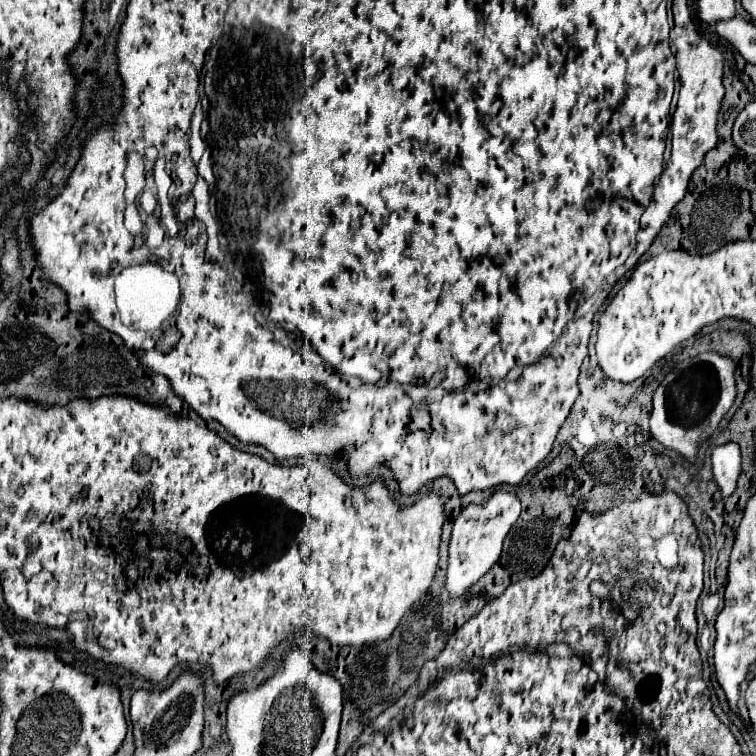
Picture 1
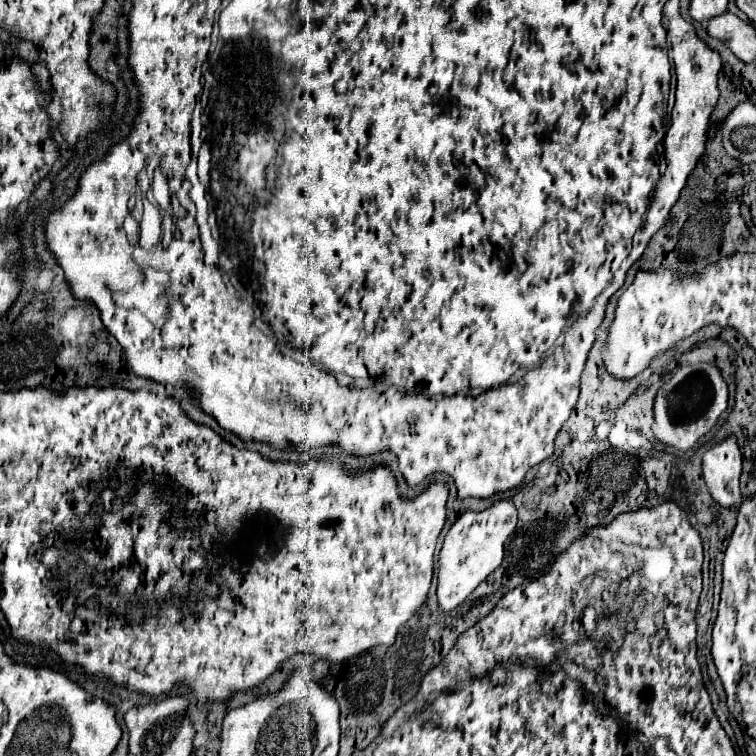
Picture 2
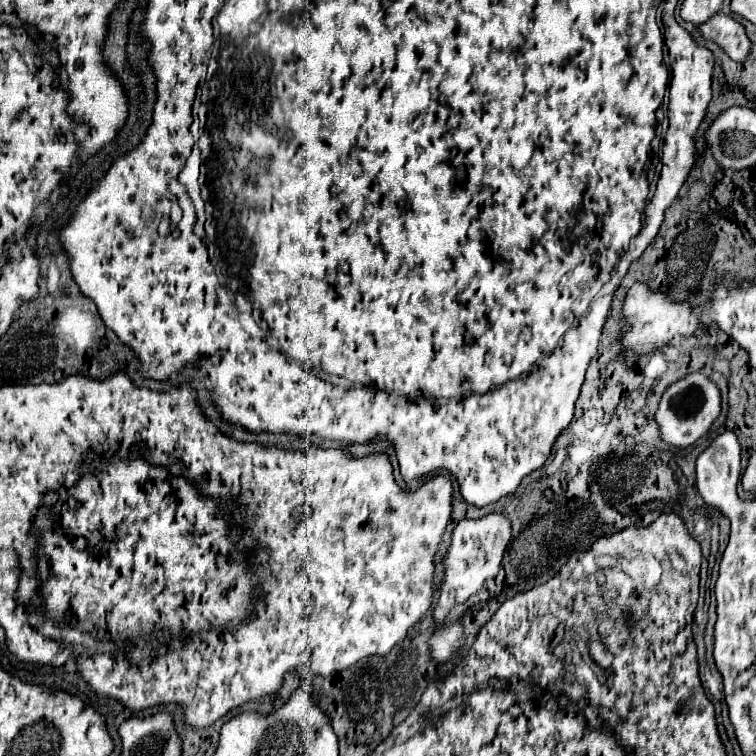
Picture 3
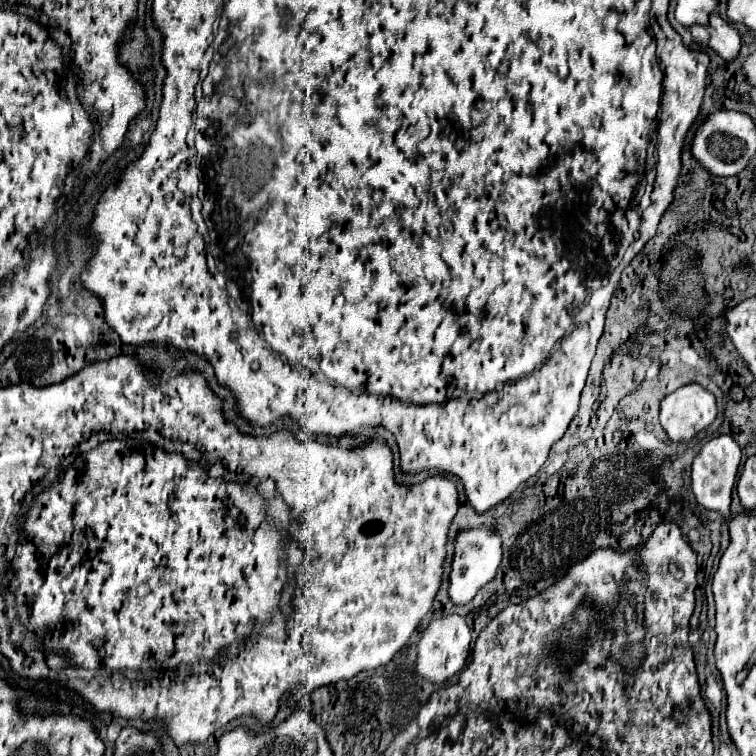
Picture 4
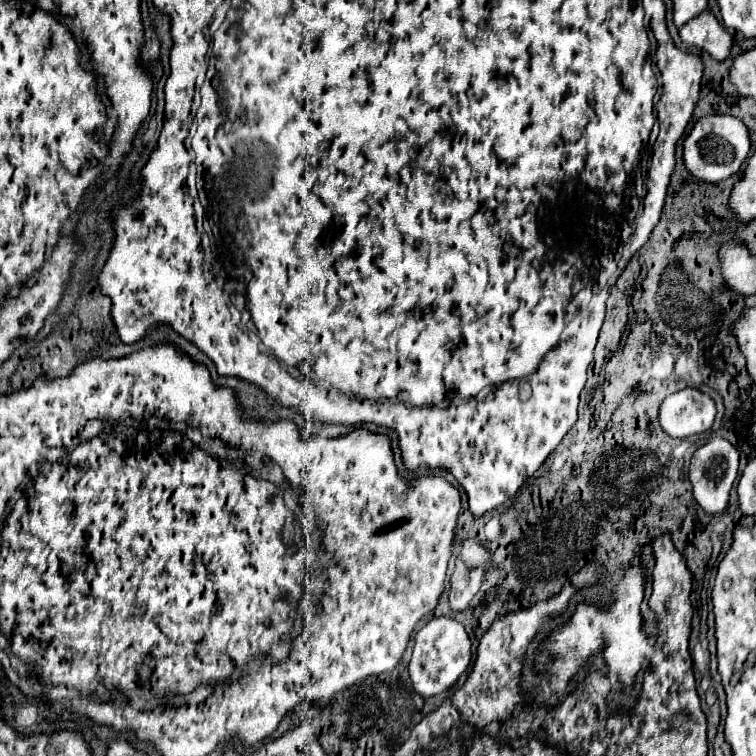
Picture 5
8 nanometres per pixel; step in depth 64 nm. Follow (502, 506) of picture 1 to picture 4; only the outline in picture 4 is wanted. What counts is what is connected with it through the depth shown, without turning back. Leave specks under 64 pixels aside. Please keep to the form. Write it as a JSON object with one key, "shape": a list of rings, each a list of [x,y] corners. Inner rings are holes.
{"shape":[[[494,524],[480,526],[476,530],[458,530],[454,542],[454,556],[452,556],[452,570],[450,570],[450,588],[448,596],[454,604],[468,604],[476,592],[496,576],[496,570],[502,560],[502,538],[496,532]]]}

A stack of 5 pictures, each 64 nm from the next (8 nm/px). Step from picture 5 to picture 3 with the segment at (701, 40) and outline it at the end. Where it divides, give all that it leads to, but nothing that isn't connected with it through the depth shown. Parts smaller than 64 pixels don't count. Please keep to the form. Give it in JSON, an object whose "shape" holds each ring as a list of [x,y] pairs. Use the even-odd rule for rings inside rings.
{"shape":[[[722,12],[712,16],[704,26],[700,26],[700,32],[706,38],[714,40],[718,46],[722,46],[726,54],[736,62],[744,62],[752,50],[752,42],[746,36],[746,28],[742,26],[742,22]]]}

